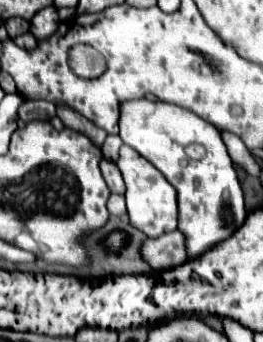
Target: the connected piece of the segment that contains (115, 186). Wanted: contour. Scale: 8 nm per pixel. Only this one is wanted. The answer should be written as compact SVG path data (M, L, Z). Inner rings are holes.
M103 161L101 163L101 171L103 171L103 177L107 181L107 187L111 189L111 193L125 193L125 183L123 183L123 177L121 177L121 171L117 169L115 163L111 161Z

